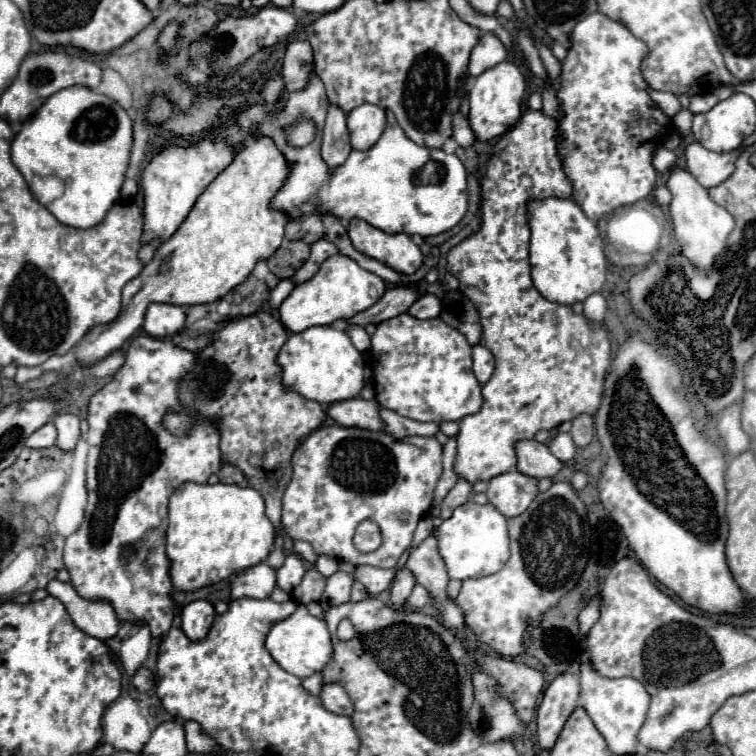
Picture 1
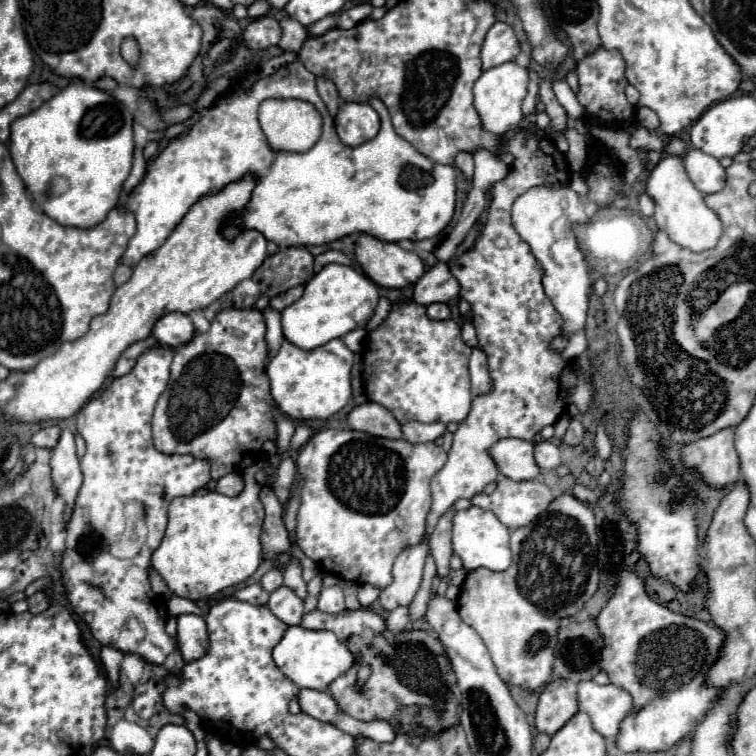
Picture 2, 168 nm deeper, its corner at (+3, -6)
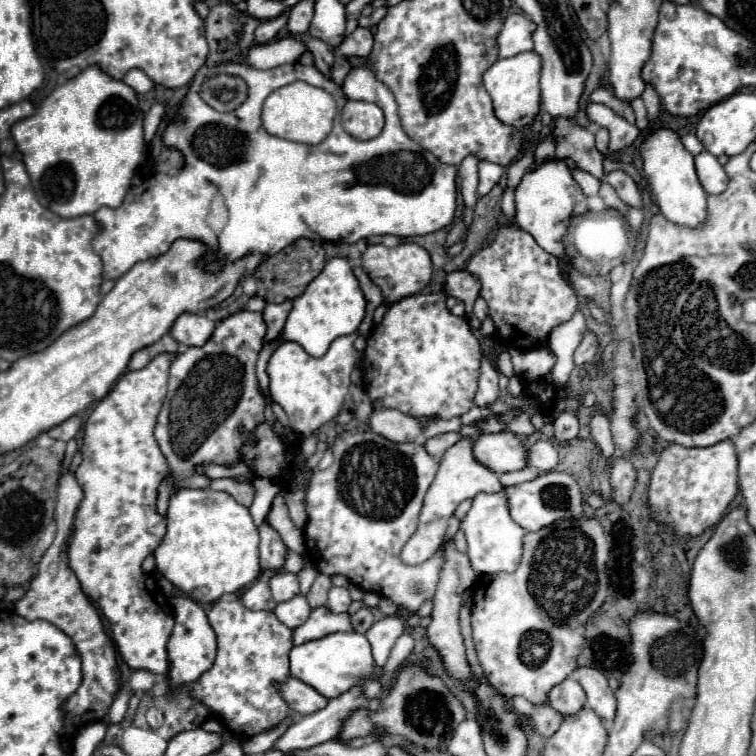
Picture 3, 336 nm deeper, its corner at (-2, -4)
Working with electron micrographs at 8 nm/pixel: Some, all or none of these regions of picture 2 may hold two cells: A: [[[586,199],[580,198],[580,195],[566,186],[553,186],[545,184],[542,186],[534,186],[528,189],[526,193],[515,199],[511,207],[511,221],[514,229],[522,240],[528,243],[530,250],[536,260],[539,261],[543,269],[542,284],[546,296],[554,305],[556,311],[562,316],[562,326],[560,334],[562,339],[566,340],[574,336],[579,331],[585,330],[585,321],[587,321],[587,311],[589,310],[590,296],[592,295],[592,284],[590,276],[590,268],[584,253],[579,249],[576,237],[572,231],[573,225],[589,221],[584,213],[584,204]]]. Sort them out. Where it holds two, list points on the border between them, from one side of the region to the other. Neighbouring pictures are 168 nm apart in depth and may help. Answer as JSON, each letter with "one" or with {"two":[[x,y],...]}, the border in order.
{"A":"one"}

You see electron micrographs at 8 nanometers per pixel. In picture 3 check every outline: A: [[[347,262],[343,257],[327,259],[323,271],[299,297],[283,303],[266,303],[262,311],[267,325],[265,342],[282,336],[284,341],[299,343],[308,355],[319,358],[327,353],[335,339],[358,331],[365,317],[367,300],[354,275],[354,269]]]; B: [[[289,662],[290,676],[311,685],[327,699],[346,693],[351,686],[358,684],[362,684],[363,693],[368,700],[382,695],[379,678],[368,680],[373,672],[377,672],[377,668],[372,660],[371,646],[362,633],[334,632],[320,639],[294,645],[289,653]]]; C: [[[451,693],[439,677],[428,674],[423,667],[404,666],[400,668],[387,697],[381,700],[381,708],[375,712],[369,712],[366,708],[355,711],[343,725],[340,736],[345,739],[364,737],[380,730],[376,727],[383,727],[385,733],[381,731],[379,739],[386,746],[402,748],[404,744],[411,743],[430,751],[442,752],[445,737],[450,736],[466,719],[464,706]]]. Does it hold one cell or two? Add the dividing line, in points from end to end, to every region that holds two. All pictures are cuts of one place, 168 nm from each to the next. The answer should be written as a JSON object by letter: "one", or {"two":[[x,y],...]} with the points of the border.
{"A":{"two":[[292,300],[290,311],[279,333],[280,335]]},"B":"one","C":"one"}

